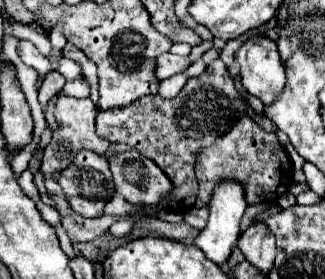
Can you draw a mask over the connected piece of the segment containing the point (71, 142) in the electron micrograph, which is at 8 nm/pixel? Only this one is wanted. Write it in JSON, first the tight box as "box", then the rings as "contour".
{"box":[41,96,109,178],"contour":[[[63,96],[57,100],[55,106],[55,120],[57,120],[57,130],[53,132],[53,138],[49,142],[49,146],[43,150],[43,160],[41,160],[41,174],[43,178],[57,178],[61,170],[65,170],[75,154],[79,154],[79,150],[91,150],[99,156],[105,156],[109,150],[109,142],[97,138],[95,134],[95,104],[91,102],[91,98],[69,98]]]}

